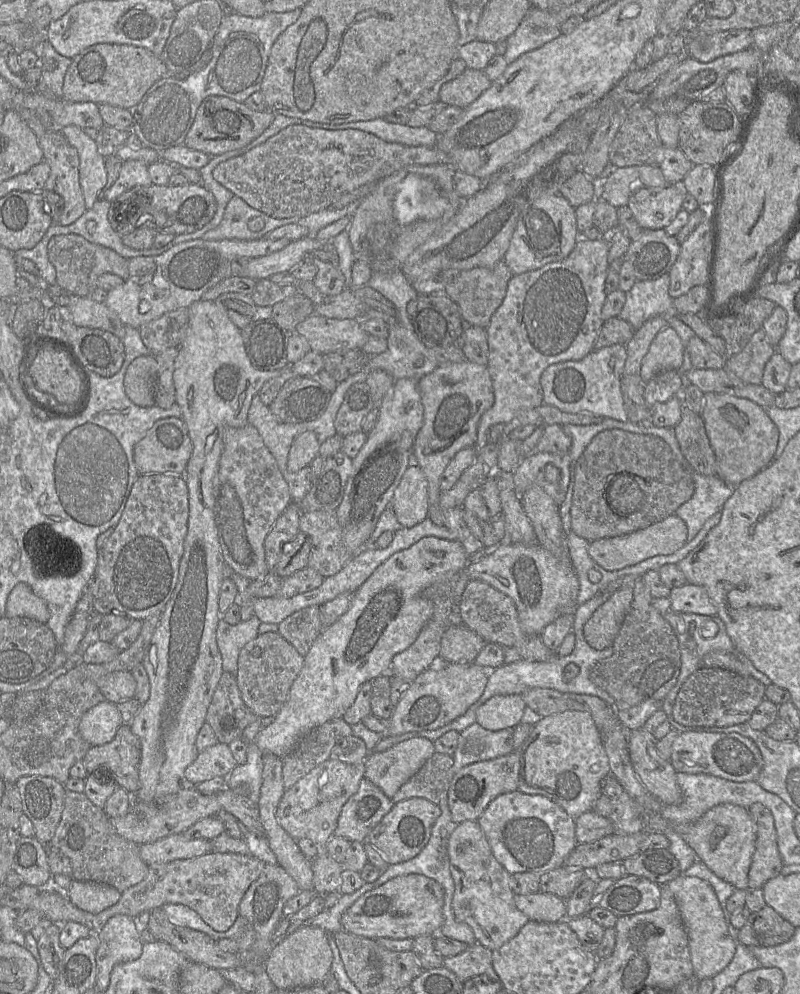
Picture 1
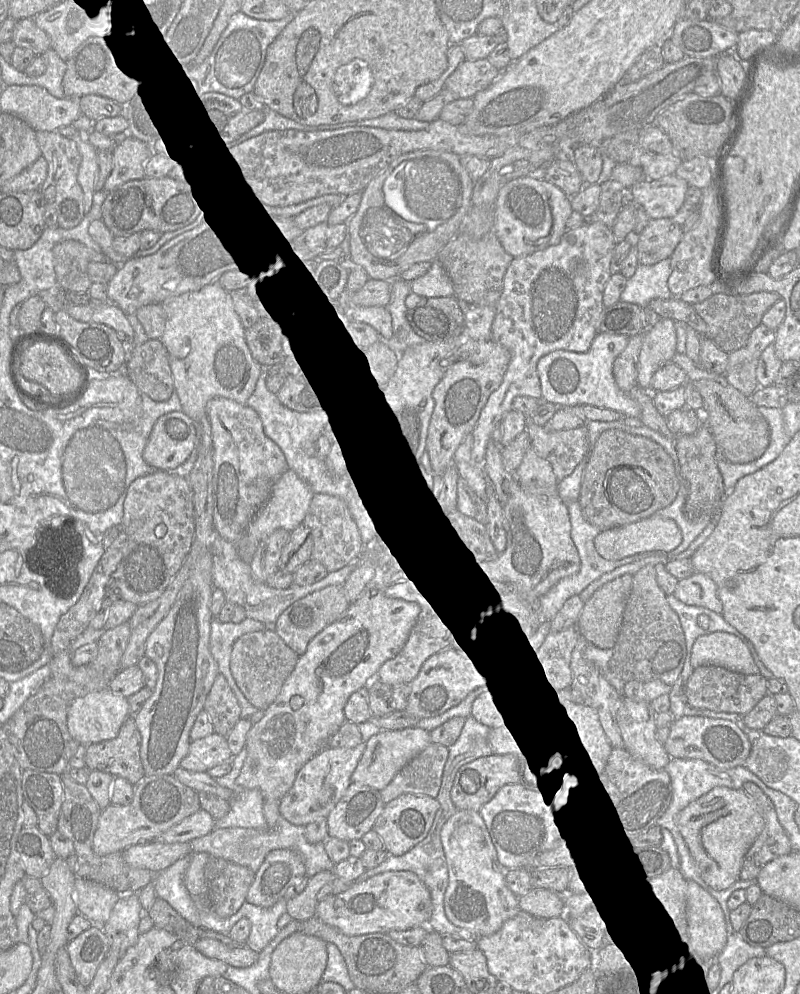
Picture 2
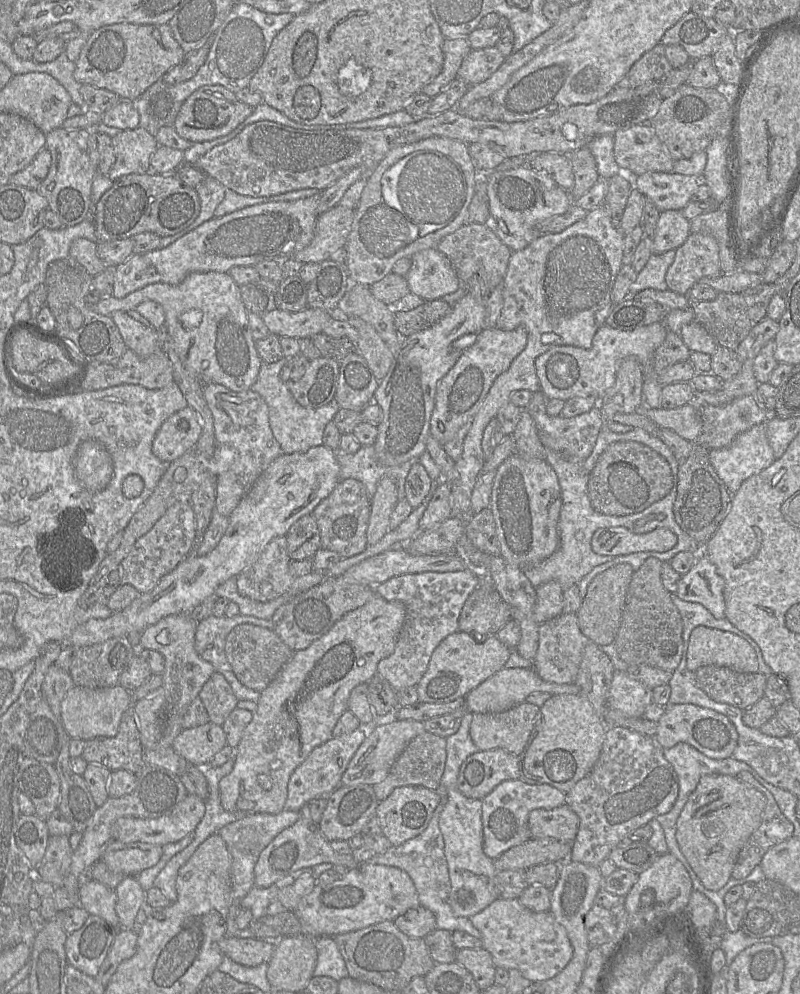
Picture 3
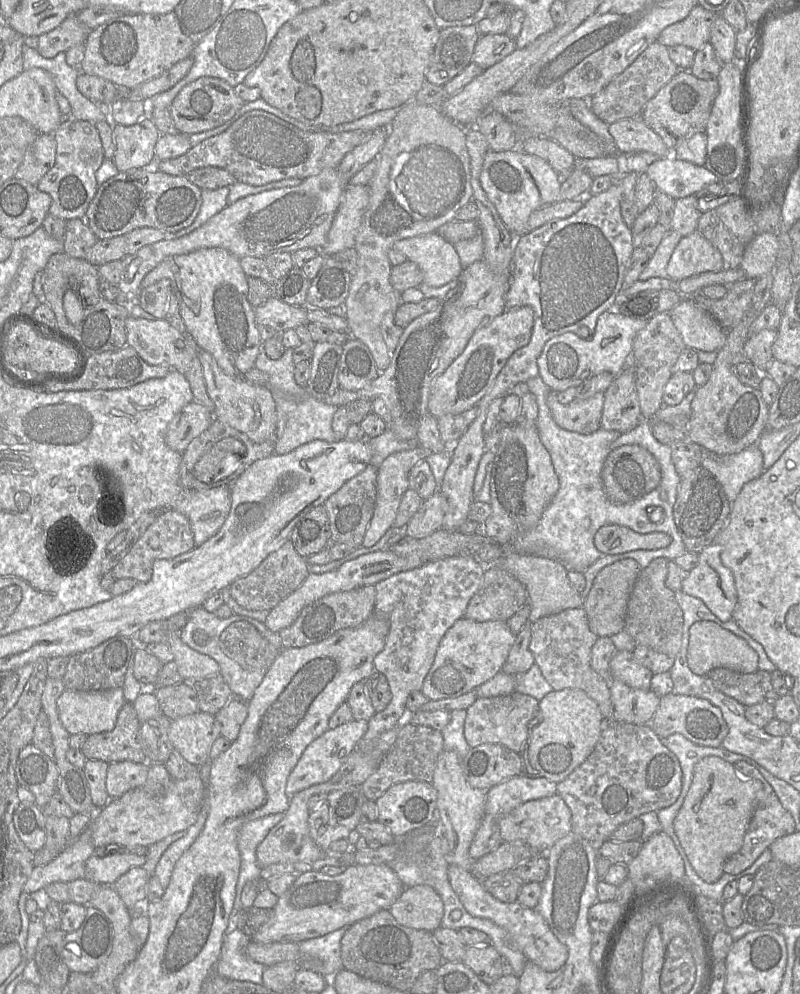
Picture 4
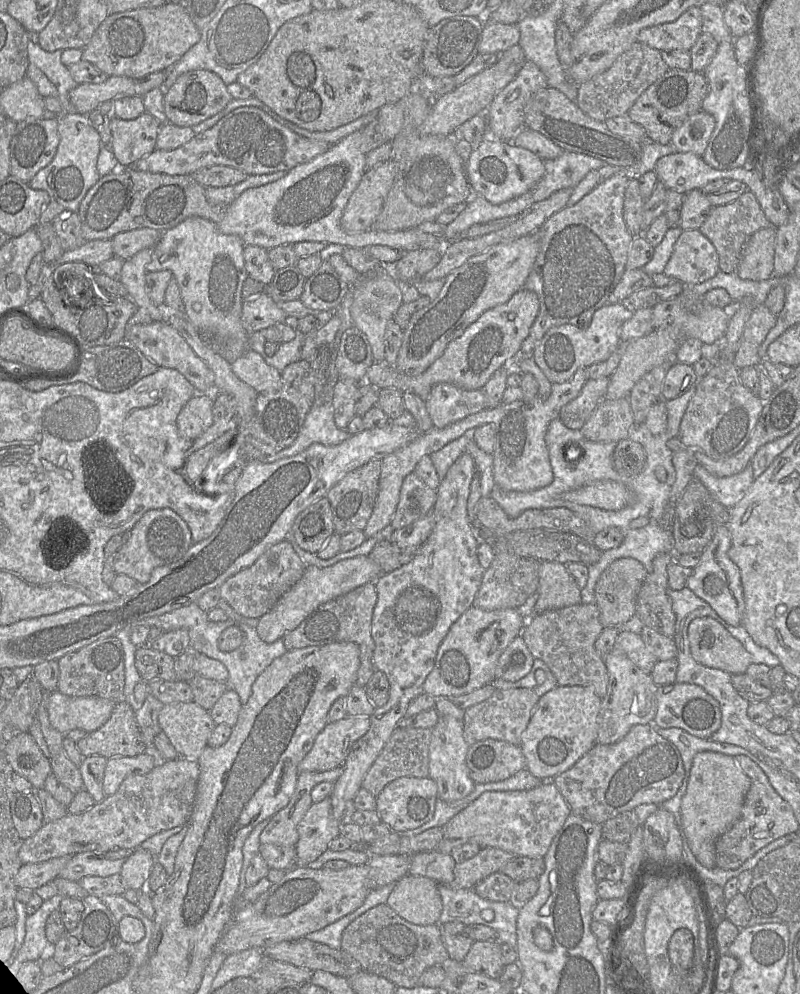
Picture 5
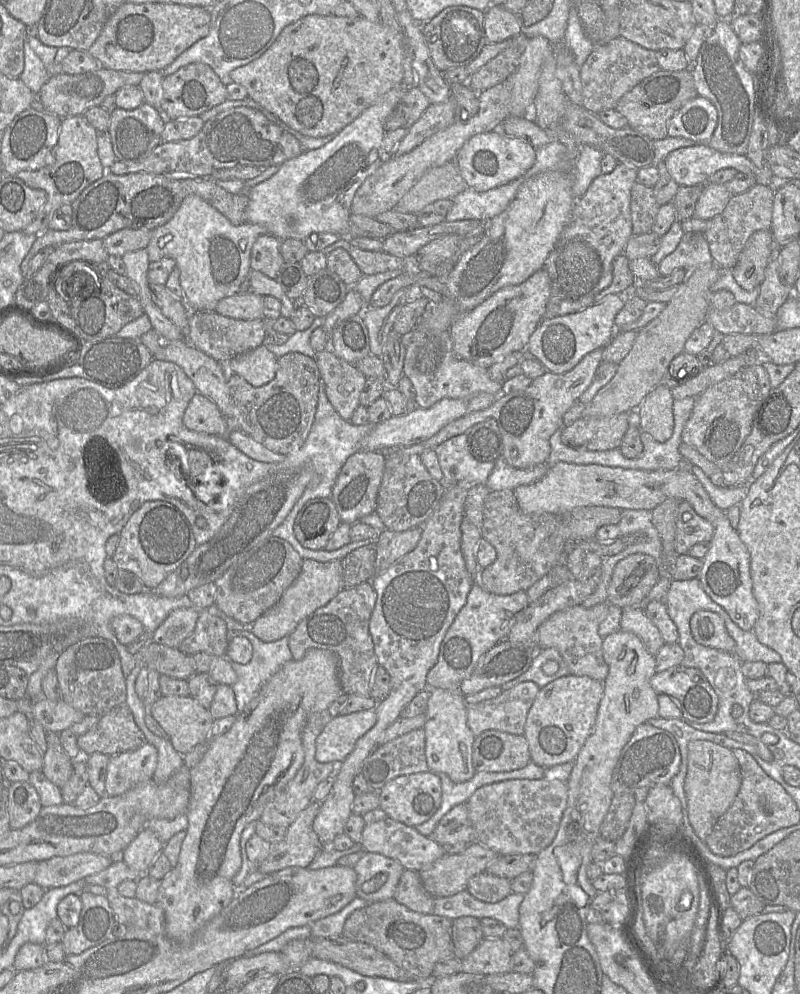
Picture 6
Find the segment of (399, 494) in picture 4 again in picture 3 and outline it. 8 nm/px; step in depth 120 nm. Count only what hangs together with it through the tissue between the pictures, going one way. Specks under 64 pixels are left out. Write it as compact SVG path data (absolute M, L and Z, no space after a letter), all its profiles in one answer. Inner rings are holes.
M384 476L379 481L371 500L370 519L366 533L367 546L378 543L390 531L390 517L398 502L395 482Z

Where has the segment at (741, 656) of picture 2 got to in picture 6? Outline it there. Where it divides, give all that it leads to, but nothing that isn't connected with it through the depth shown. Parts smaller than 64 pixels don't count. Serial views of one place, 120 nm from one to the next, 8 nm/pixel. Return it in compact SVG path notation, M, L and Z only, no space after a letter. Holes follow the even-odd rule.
M709 610L695 612L690 619L690 630L697 643L735 654L736 643L717 613Z

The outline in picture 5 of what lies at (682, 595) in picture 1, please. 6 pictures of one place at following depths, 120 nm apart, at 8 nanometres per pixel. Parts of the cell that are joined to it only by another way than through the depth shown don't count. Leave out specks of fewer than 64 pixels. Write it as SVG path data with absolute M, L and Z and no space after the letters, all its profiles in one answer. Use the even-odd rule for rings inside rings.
M726 525L718 526L712 540L703 550L701 560L687 580L686 586L705 600L727 623L739 626L743 622L745 601L740 569L728 555L731 545L729 528Z

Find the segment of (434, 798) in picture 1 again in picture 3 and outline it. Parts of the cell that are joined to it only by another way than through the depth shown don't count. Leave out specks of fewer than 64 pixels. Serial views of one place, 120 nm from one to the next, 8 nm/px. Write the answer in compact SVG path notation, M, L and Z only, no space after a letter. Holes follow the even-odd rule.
M424 731L410 741L396 759L387 777L372 785L377 800L385 800L395 788L402 786L422 786L437 791L446 762L446 738Z

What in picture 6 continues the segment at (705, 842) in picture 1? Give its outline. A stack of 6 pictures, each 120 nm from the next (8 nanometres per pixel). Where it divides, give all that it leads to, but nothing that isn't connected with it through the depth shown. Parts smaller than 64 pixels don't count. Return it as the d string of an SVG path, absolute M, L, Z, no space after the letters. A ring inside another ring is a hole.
M708 740L688 743L688 767L684 782L688 819L697 837L705 842L717 819L733 803L741 786L741 771L731 749Z

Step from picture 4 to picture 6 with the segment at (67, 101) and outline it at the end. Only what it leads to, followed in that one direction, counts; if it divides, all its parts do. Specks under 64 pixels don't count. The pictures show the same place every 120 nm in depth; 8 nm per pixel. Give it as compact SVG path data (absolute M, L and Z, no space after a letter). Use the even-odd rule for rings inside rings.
M37 36L24 41L24 69L20 79L36 95L50 75L61 72L54 63L57 49L43 44Z

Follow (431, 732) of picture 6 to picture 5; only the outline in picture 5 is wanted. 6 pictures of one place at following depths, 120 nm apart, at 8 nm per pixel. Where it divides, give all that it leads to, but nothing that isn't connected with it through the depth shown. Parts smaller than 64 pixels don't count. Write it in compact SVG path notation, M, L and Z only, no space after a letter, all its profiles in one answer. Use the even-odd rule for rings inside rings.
M452 716L439 717L432 728L429 745L429 777L438 787L437 798L445 801L455 801L468 796L474 789L475 782L468 773L466 754L469 745L463 736L464 719L460 721Z

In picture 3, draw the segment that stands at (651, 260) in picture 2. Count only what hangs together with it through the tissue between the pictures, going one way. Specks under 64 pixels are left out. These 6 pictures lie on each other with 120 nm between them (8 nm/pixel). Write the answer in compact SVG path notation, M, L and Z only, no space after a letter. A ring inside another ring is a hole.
M682 210L661 212L652 238L652 254L663 254L681 246L690 234L690 221Z

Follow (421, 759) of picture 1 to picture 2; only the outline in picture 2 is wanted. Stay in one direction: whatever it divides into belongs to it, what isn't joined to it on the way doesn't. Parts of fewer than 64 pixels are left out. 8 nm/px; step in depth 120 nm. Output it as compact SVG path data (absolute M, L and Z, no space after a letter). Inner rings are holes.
M420 727L401 730L381 730L366 742L365 750L355 768L351 781L383 790L395 775L431 743L430 733Z

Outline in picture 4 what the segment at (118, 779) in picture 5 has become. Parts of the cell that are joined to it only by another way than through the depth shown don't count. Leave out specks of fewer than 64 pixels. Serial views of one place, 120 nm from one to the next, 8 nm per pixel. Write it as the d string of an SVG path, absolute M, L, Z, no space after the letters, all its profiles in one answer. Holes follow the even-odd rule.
M119 761L109 763L106 775L106 790L110 799L118 798L125 792L141 788L147 778L149 763Z

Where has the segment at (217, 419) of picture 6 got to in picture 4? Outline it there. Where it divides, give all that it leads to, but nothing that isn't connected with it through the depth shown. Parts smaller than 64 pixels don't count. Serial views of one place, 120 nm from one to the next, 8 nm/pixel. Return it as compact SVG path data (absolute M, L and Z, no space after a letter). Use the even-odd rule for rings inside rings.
M191 401L169 422L164 438L166 445L183 453L189 443L210 425L213 417L204 405Z

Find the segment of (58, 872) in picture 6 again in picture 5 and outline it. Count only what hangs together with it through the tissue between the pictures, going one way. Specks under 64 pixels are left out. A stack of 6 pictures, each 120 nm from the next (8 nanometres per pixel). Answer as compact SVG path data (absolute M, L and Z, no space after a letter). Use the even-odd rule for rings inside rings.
M118 849L105 853L87 851L74 854L58 877L78 882L85 876L107 877L120 873L126 858L133 851L134 849Z

